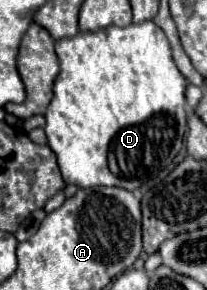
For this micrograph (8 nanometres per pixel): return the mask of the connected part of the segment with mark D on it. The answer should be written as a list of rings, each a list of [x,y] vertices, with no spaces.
[[[142,21],[140,25],[128,25],[128,27],[116,27],[110,25],[106,29],[98,29],[98,31],[80,31],[74,37],[66,37],[66,39],[58,39],[56,41],[56,55],[60,61],[60,73],[54,81],[54,97],[48,105],[46,111],[46,137],[48,137],[48,145],[50,149],[56,153],[58,157],[58,165],[64,177],[64,183],[74,183],[78,187],[96,187],[96,185],[108,185],[108,187],[122,187],[128,191],[136,191],[142,183],[146,183],[150,177],[158,175],[164,167],[168,167],[172,163],[172,159],[178,155],[180,147],[182,147],[182,139],[186,133],[186,79],[184,75],[178,71],[178,67],[174,65],[172,59],[172,49],[166,41],[166,35],[160,27],[156,27],[152,21]]]

